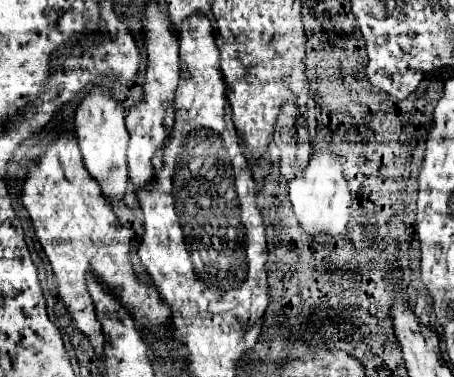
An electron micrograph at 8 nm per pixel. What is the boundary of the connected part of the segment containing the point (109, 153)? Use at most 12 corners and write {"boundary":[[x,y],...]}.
{"boundary":[[96,86],[74,116],[88,174],[110,202],[128,188],[122,106]]}

